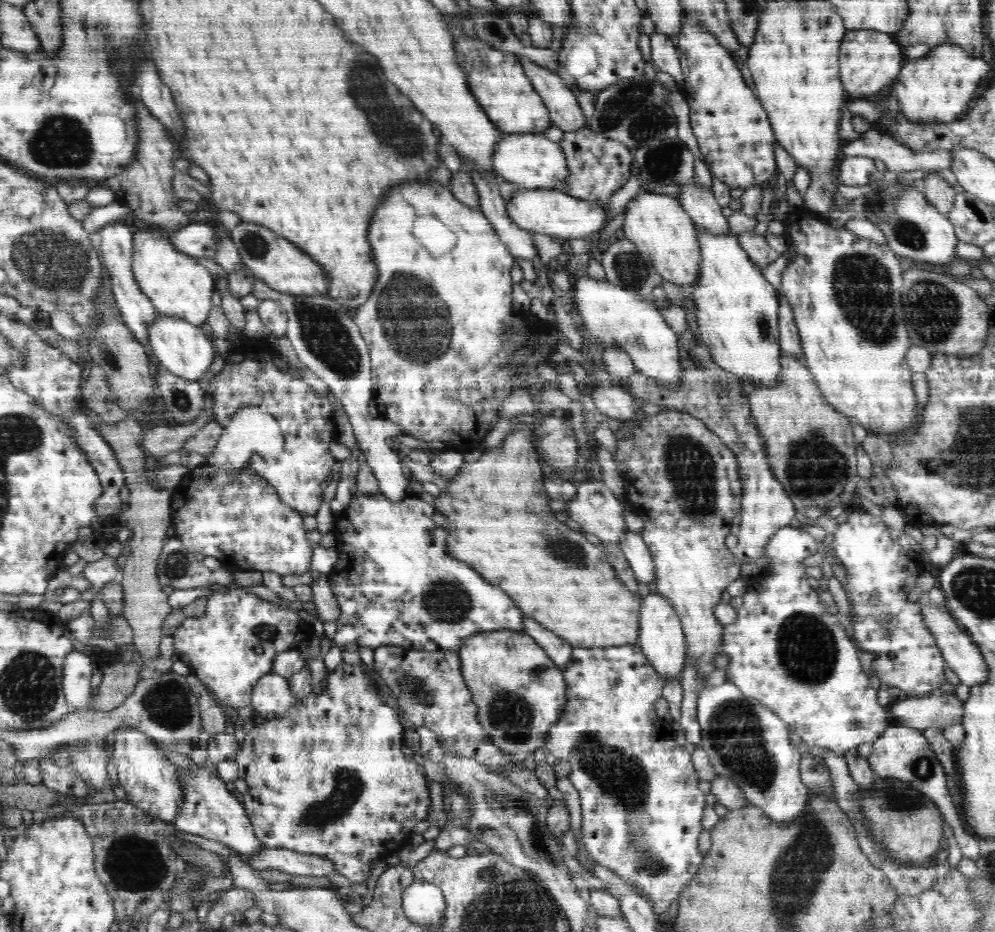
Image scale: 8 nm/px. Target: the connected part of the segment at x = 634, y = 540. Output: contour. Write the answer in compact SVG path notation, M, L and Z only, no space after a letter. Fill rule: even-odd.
M626 529L618 545L636 579L648 587L656 584L655 562L643 537Z

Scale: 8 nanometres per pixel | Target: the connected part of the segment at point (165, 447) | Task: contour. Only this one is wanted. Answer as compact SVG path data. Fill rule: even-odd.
M202 409L202 412L199 412L198 416L187 425L167 423L145 428L140 446L160 462L166 454L181 451L184 442L196 436L196 432L212 420L210 416L213 416L212 410L206 413L206 410Z

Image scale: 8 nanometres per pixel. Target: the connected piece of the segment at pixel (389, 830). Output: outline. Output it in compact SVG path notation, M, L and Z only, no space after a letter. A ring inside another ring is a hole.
M342 662L329 673L326 690L321 694L310 693L302 702L288 709L281 719L267 721L264 724L258 724L258 726L248 726L241 750L235 759L239 777L247 782L248 789L247 793L242 796L242 804L250 817L256 838L260 839L266 847L288 848L302 854L315 854L330 860L335 865L336 872L346 876L352 887L359 892L363 891L365 881L368 880L372 871L370 864L374 864L378 860L378 856L384 852L384 848L398 848L406 840L406 836L412 832L410 828L414 828L418 822L426 820L431 804L424 769L416 765L413 758L406 758L404 750L402 750L405 730L400 723L400 716L391 705L382 703L380 690L378 687L372 686L372 680L363 673L362 666Z

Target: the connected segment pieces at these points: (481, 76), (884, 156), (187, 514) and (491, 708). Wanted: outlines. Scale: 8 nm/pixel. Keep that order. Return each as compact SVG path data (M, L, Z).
M463 34L455 38L455 59L468 79L470 94L478 100L490 122L502 133L532 133L544 135L552 126L548 108L536 93L534 85L523 71L518 55L492 48L480 38Z
M876 128L871 129L862 138L854 140L850 144L842 147L840 155L843 159L849 158L849 156L866 156L866 158L872 159L872 161L882 161L886 165L886 176L877 182L877 186L890 186L890 184L896 182L897 175L900 172L912 172L916 170L935 172L948 169L950 168L950 164L952 164L952 158L954 158L953 149L914 152L896 143L896 139L890 137L890 135L880 133Z
M206 463L186 473L172 490L171 521L176 536L188 552L212 556L230 571L276 572L282 578L303 575L310 570L312 551L302 515L284 504L276 489L250 466L224 470Z
M522 631L478 633L464 639L460 650L462 676L478 707L480 725L496 746L522 764L526 756L532 755L537 748L544 747L550 728L560 720L564 703L568 700L562 671L550 660L543 648Z

